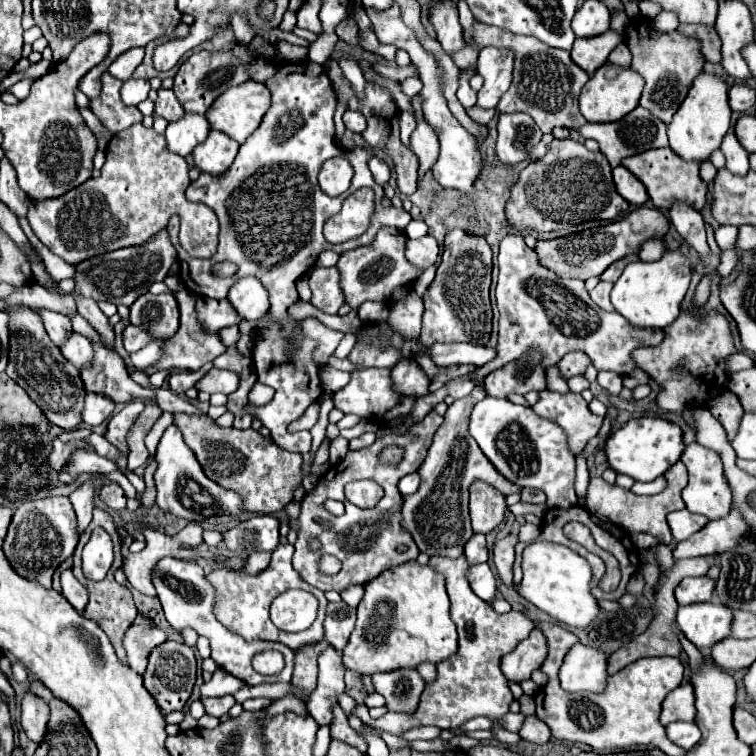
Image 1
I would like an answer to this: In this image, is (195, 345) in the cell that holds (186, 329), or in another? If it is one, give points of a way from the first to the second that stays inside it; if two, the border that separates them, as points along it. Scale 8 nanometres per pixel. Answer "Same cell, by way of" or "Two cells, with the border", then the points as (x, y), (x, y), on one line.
Same cell, by way of (187, 344)

